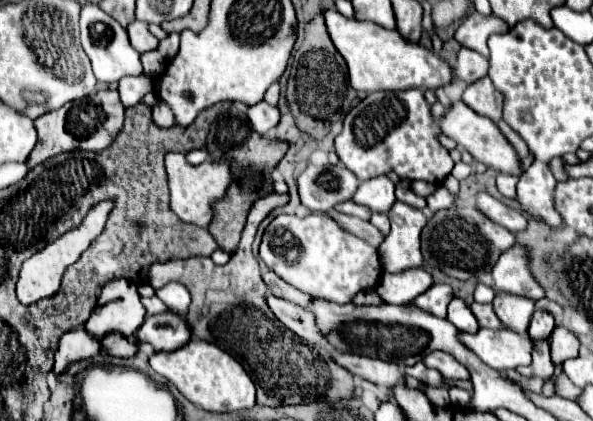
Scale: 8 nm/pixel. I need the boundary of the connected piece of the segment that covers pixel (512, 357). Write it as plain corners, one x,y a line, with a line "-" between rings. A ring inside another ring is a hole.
479,327
477,333
457,333
457,339
471,349
485,365
503,371
529,365
531,339
511,329

